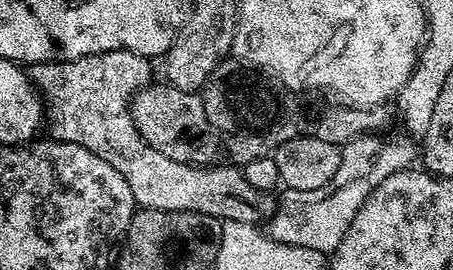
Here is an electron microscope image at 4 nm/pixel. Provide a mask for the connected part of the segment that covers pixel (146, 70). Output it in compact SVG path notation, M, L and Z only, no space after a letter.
M128 50L101 52L93 56L81 56L77 60L64 62L37 62L30 67L29 77L35 83L36 90L41 92L45 122L51 126L50 137L57 142L81 144L81 148L89 148L93 156L101 156L125 176L129 184L129 192L133 192L136 207L144 210L180 210L181 212L197 212L208 214L223 222L253 222L263 224L275 215L277 198L274 193L253 188L249 180L245 180L242 169L234 164L212 164L209 166L190 166L177 160L169 160L169 156L161 156L157 148L150 146L141 136L141 132L133 124L130 99L152 81L152 59L144 54Z

